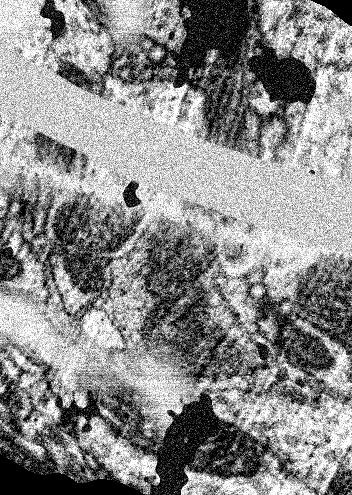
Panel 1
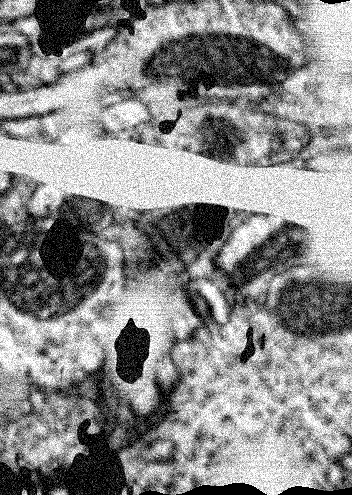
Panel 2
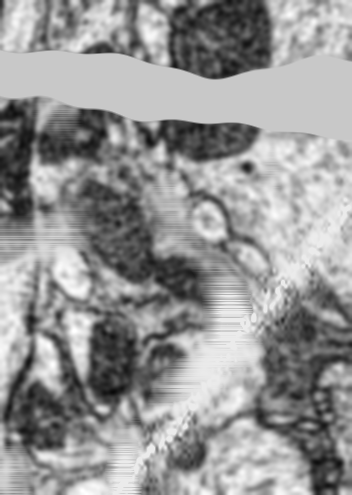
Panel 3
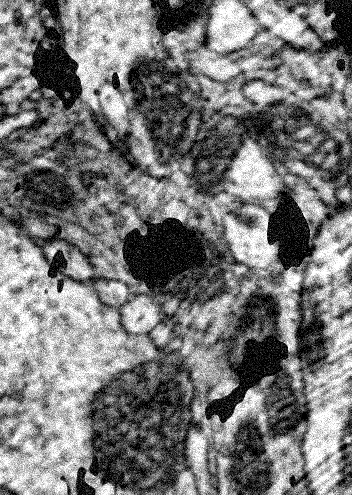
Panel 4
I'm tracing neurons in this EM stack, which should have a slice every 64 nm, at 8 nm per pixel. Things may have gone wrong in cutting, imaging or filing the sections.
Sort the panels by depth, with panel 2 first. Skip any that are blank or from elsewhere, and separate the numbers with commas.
2, 1, 3, 4

